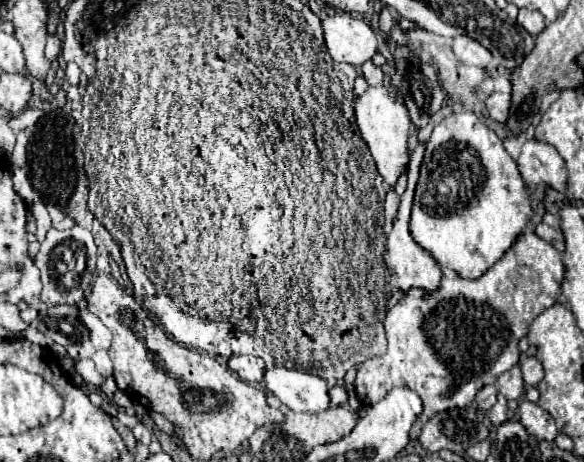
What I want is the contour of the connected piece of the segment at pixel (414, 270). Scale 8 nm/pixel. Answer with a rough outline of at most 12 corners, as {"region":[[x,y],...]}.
{"region":[[424,145],[410,155],[408,187],[388,235],[390,285],[434,293],[442,271],[414,243],[408,221]]}

